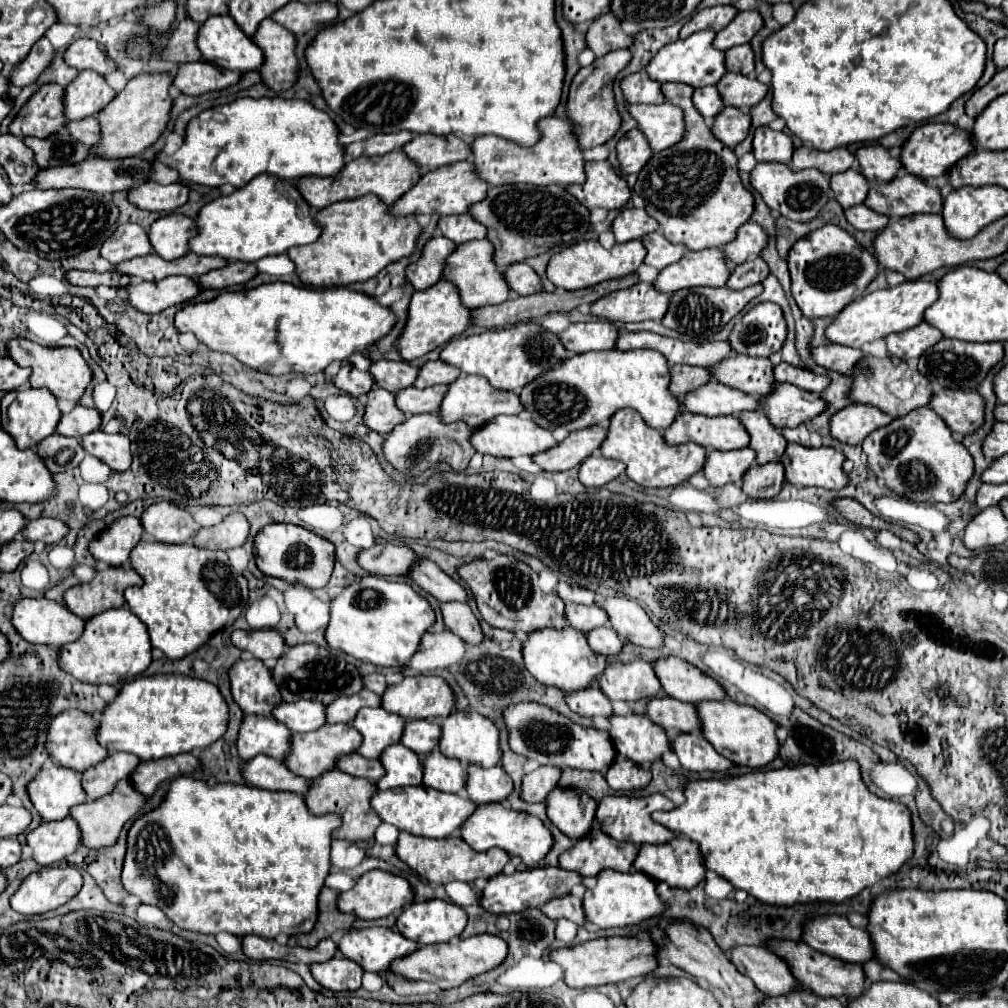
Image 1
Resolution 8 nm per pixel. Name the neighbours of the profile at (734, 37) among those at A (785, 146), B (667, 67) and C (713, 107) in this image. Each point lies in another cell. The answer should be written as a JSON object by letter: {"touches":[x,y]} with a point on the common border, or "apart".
{"A":"apart","B":{"touches":[716,47]},"C":"apart"}

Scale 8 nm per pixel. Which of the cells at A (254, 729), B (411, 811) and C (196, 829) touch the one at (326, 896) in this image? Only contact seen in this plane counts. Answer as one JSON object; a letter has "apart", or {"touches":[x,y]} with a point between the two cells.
{"A":"apart","B":"apart","C":{"touches":[315,920]}}

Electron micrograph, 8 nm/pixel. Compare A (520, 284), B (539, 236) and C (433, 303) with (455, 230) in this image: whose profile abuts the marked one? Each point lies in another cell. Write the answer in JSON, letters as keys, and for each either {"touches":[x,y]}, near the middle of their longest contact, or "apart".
{"A":"apart","B":{"touches":[480,223]},"C":"apart"}

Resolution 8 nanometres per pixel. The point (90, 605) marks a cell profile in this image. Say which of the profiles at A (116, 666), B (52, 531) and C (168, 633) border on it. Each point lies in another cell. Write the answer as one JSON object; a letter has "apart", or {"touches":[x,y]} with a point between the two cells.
{"A":{"touches":[105,611]},"B":"apart","C":{"touches":[132,585]}}

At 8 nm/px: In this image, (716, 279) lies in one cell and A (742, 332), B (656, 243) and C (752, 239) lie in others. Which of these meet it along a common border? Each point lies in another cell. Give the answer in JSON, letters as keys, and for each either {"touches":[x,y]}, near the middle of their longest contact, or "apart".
{"A":"apart","B":{"touches":[675,262]},"C":{"touches":[726,258]}}

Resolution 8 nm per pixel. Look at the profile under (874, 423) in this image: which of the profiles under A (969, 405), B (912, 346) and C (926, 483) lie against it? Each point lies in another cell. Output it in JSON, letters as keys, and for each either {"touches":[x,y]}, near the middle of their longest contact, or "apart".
{"A":"apart","B":"apart","C":{"touches":[875,430]}}

